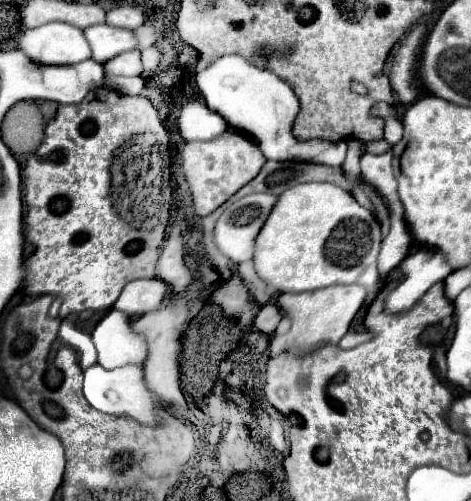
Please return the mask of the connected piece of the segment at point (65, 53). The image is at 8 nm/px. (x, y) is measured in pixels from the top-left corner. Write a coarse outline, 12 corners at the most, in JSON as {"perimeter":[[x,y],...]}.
{"perimeter":[[46,23],[20,37],[42,65],[92,59],[84,31]]}

